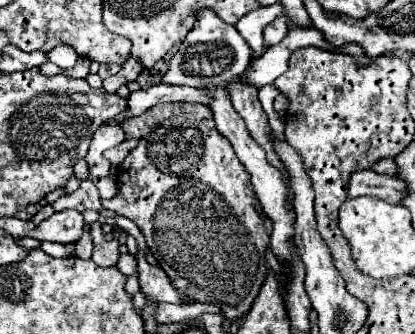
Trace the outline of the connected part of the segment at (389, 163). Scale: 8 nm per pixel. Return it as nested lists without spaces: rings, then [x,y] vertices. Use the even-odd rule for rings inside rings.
[[[382,158],[382,160],[378,160],[372,166],[372,170],[378,172],[378,174],[390,174],[390,176],[394,176],[396,174],[396,164],[394,164],[392,158]]]

